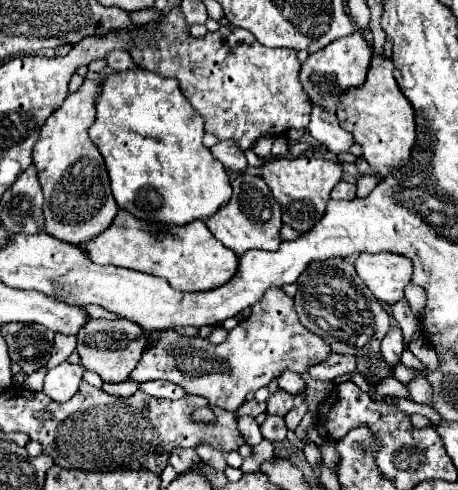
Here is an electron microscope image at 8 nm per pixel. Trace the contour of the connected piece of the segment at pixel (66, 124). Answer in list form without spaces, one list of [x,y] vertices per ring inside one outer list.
[[[85,80],[81,88],[67,96],[61,108],[57,108],[41,128],[41,136],[33,150],[33,164],[39,170],[39,180],[45,194],[45,228],[51,236],[81,244],[107,230],[119,212],[111,194],[109,174],[103,156],[97,152],[87,130],[95,122],[95,100],[101,84]]]

